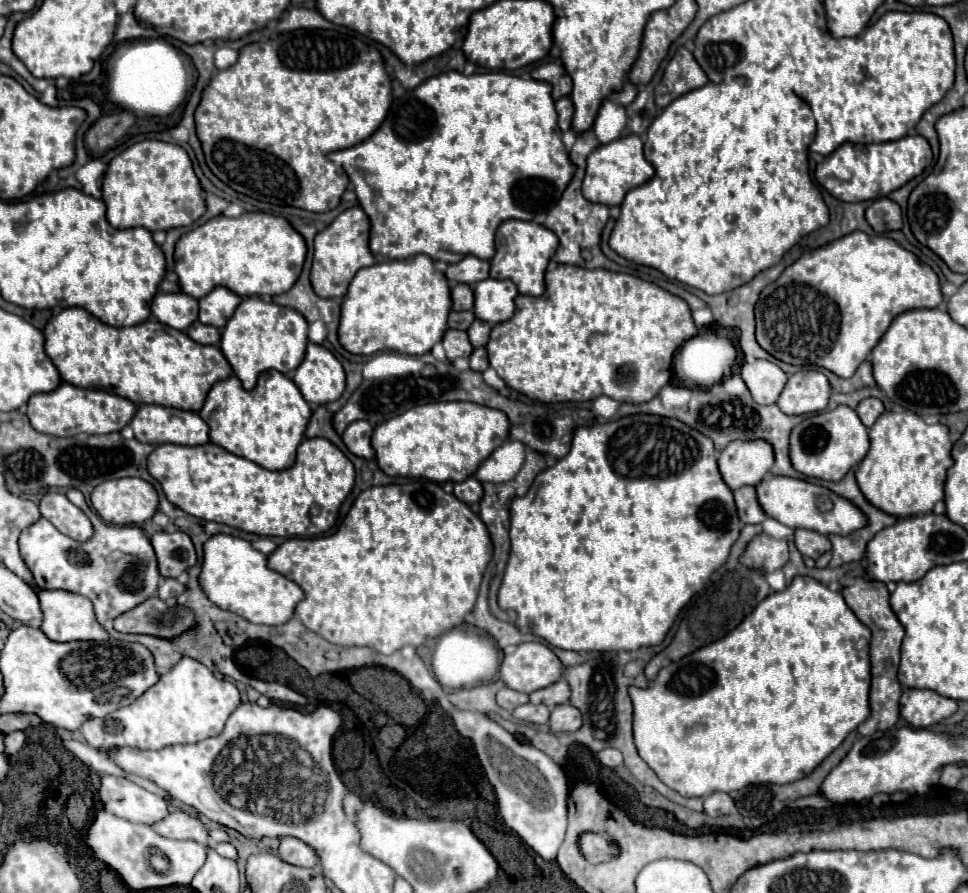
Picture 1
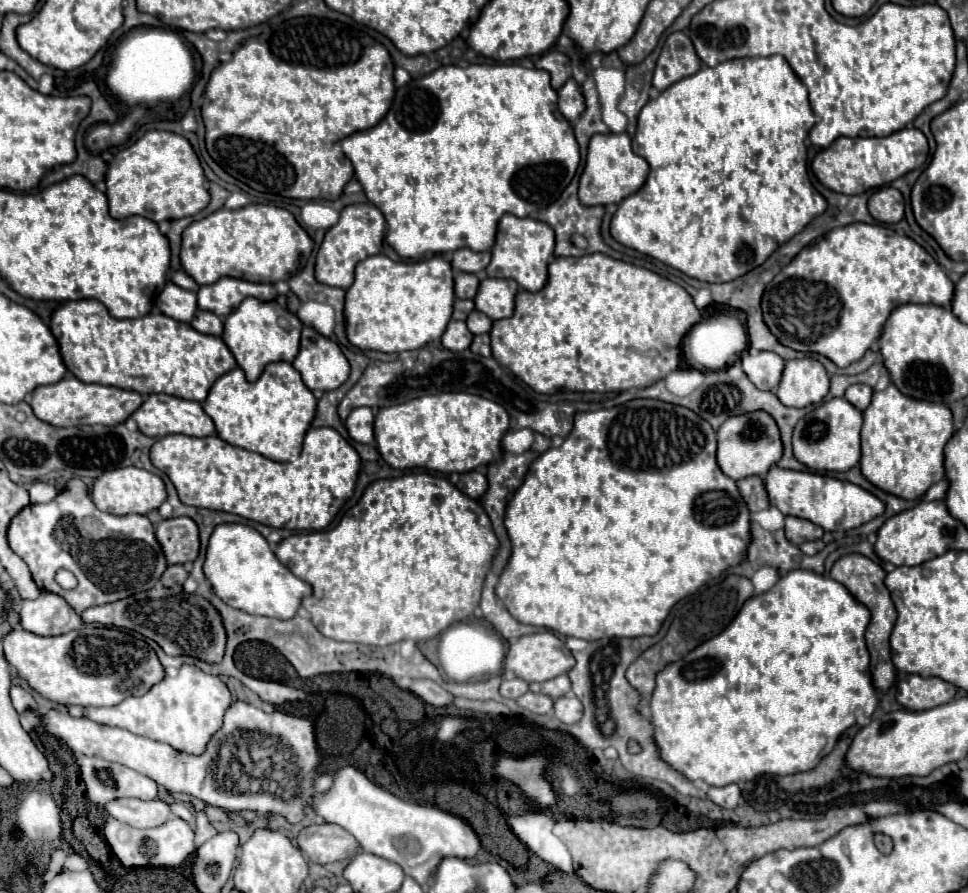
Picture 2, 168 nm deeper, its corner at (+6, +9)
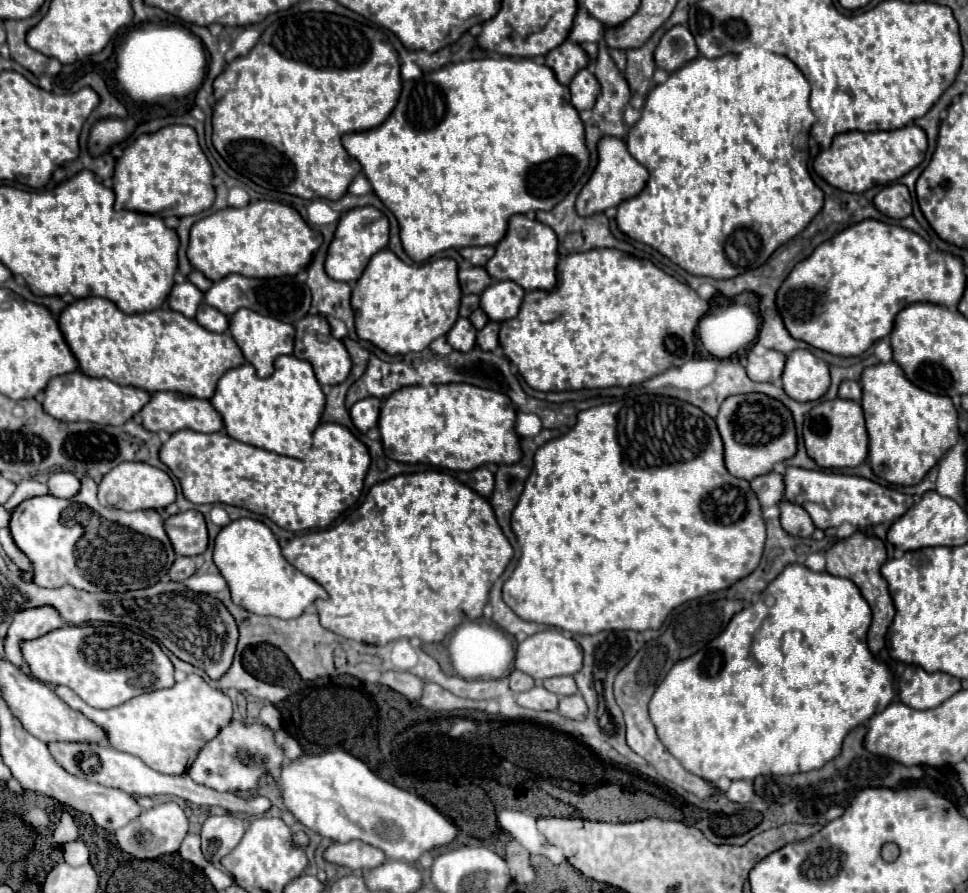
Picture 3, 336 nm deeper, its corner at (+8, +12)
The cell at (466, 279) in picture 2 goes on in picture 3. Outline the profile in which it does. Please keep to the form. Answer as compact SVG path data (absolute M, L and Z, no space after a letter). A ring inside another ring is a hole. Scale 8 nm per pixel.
M484 267L460 269L458 271L458 279L460 279L460 287L462 287L464 295L468 295L468 293L480 295L492 283L492 279L490 279L490 275L486 273Z

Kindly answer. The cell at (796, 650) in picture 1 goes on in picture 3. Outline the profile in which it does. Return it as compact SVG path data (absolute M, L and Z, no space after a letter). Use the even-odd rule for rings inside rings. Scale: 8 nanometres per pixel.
M786 565L784 571L764 589L762 597L744 607L740 613L732 617L728 627L710 641L700 653L694 653L692 657L686 657L684 661L678 661L664 681L656 687L656 693L650 699L650 719L656 727L656 733L664 747L684 765L686 771L702 777L704 781L718 781L720 777L726 777L730 781L734 779L754 779L758 775L788 775L788 773L800 773L800 771L812 771L820 769L826 761L836 757L842 747L842 739L848 731L852 731L856 725L868 721L874 713L880 713L888 707L888 703L894 699L894 677L890 669L884 663L878 663L874 655L868 651L866 645L866 631L872 621L870 605L864 601L856 585L848 579L834 577L826 571L816 573L804 565Z

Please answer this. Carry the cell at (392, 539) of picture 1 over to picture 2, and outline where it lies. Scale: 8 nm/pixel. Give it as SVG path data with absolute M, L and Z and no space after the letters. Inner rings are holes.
M426 472L420 474L406 474L400 478L392 478L392 480L376 480L372 482L364 496L360 498L360 502L350 508L340 524L334 530L322 530L322 532L302 532L302 534L294 534L286 540L282 540L276 548L276 556L278 560L288 566L300 580L308 582L312 586L312 596L302 600L302 606L310 612L314 626L332 640L342 640L342 642L358 642L358 644L368 644L368 646L390 646L402 640L430 640L436 638L442 630L446 630L450 624L468 620L474 616L474 608L480 604L480 594L482 594L482 586L484 586L484 578L488 574L488 570L492 568L492 560L498 552L498 538L490 526L490 518L484 512L482 504L478 504L478 500L472 500L470 496L466 496L464 492L460 492L454 484L450 484L450 480L440 478L440 476L432 476Z

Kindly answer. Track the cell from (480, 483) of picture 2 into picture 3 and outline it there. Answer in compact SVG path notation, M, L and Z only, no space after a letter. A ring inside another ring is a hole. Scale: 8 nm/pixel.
M480 467L480 469L474 469L468 473L468 481L466 485L470 489L476 489L476 493L480 493L482 497L490 497L492 489L494 489L494 475L486 469L486 467Z

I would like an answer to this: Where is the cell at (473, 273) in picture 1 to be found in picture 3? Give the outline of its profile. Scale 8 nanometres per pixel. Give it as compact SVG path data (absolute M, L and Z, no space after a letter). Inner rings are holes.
M464 247L460 249L460 255L470 261L472 265L484 267L488 263L488 259L494 255L494 247Z

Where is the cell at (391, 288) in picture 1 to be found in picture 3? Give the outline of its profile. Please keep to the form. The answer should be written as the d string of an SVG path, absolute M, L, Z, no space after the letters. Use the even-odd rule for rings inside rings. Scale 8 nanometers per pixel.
M382 249L368 261L362 277L352 287L352 309L356 335L388 355L406 355L426 349L434 339L446 335L458 319L460 285L456 261L442 257L408 265L390 249Z

